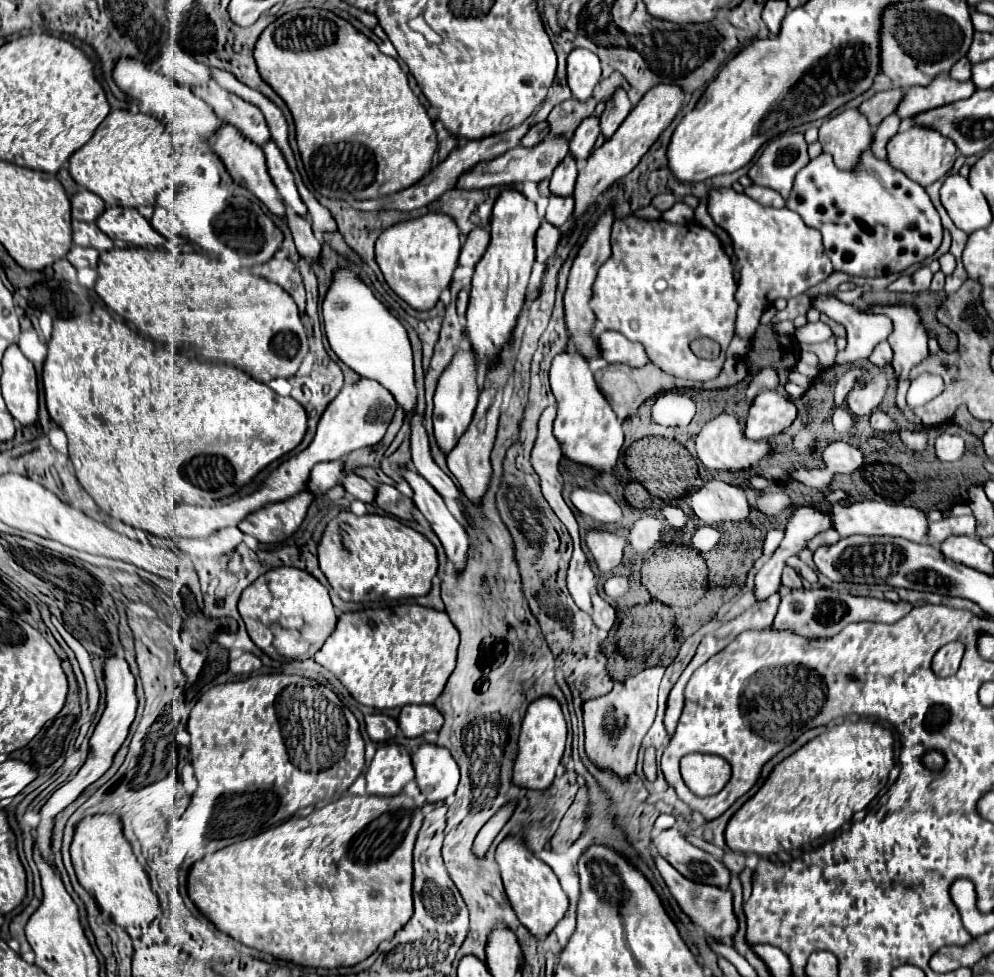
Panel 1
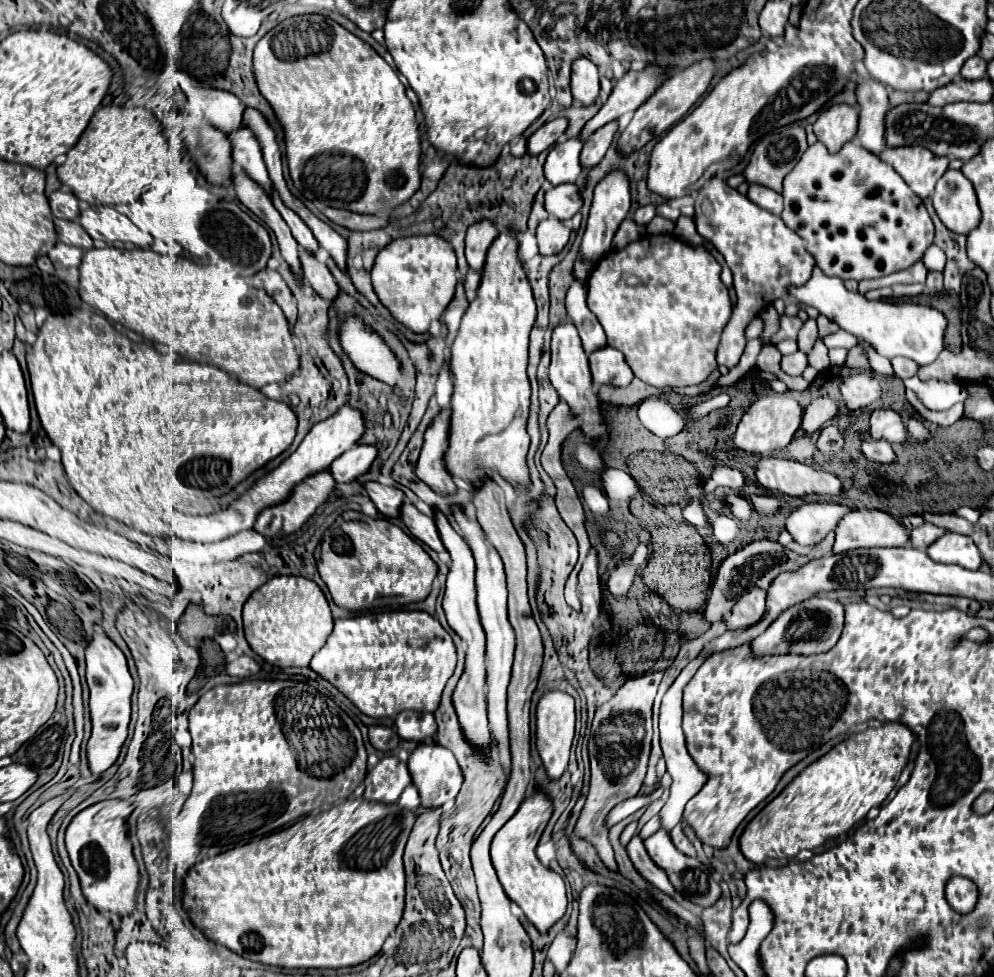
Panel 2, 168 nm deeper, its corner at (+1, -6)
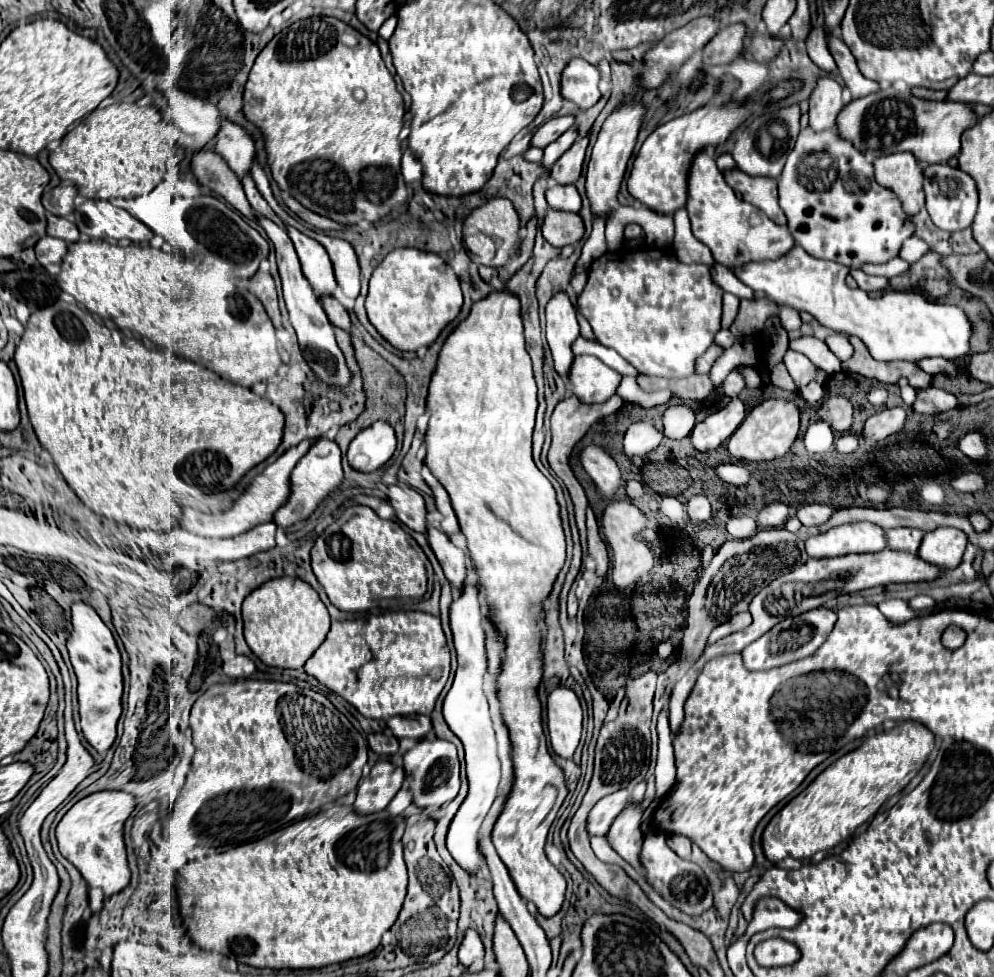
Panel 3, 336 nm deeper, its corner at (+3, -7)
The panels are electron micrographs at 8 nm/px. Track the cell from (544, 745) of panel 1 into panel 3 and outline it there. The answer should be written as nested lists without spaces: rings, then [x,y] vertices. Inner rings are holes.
[[[554,688],[548,694],[548,734],[554,754],[572,758],[582,732],[582,706],[574,690]]]

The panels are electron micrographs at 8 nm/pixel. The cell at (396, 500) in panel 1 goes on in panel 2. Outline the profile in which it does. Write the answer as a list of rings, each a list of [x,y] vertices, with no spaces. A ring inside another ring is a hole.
[[[404,503],[402,509],[402,521],[406,523],[406,527],[410,529],[410,533],[420,539],[422,543],[426,543],[430,549],[434,549],[436,553],[446,551],[444,543],[440,539],[440,533],[436,529],[436,521],[424,513],[420,513],[412,503]]]

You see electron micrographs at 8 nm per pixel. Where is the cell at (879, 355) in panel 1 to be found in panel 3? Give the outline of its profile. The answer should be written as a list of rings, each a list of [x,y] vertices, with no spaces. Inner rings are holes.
[[[922,358],[918,362],[914,362],[920,370],[924,370],[926,374],[938,374],[938,372],[948,372],[948,374],[956,374],[956,366],[950,360],[944,358]]]

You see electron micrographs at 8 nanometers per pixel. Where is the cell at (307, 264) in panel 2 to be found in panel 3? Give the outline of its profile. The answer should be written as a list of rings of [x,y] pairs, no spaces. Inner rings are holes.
[[[322,298],[322,306],[324,306],[324,312],[328,314],[330,322],[342,330],[350,330],[350,316],[346,312],[346,308],[336,300],[336,298]]]

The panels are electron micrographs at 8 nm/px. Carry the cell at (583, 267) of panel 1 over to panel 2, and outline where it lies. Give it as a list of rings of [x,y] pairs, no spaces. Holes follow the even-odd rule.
[[[612,169],[594,187],[594,201],[592,201],[588,225],[586,225],[586,231],[584,231],[584,239],[582,239],[582,245],[580,245],[580,255],[584,259],[590,259],[592,263],[598,263],[600,257],[604,257],[604,253],[610,251],[612,237],[614,237],[618,225],[628,217],[628,209],[630,209],[630,183],[628,183],[628,175],[624,171]]]

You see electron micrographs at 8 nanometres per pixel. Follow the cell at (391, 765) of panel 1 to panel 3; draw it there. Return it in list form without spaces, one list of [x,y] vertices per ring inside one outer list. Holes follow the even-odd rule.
[[[376,762],[368,776],[364,776],[358,784],[358,796],[354,802],[354,810],[360,814],[372,814],[384,810],[394,794],[400,790],[404,782],[404,770],[392,762]]]

